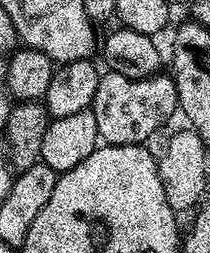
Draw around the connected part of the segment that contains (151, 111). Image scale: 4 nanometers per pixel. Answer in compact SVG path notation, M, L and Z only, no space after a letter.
M105 71L94 92L91 112L104 144L144 144L171 118L177 115L180 99L171 75L150 78L122 78L122 74Z

